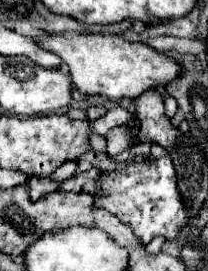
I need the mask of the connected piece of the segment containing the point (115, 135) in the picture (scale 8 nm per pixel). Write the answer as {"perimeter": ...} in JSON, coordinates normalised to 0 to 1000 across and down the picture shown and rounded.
{"perimeter":[[[606,465],[538,472],[500,509],[510,509],[510,561],[529,576],[558,576],[577,561],[625,554],[625,531],[644,531],[644,502],[615,502],[615,472]]]}

